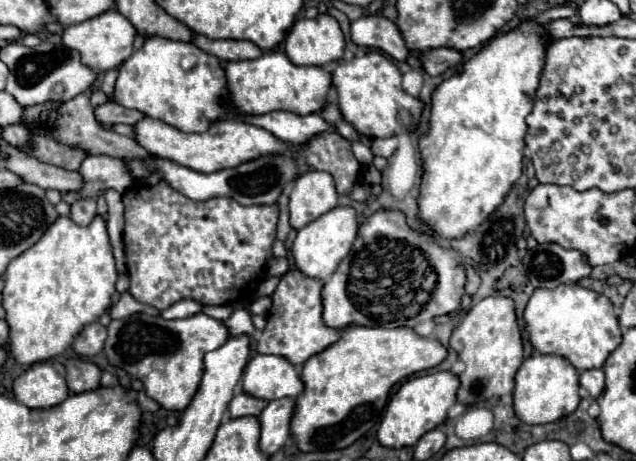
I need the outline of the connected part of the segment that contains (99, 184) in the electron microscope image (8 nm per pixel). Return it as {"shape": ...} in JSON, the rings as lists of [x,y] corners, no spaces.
{"shape":[[[89,155],[79,173],[83,175],[83,189],[79,193],[64,193],[62,200],[71,203],[79,197],[97,199],[97,193],[101,189],[115,189],[119,193],[125,193],[133,185],[133,177],[119,157],[107,157],[107,155]]]}

